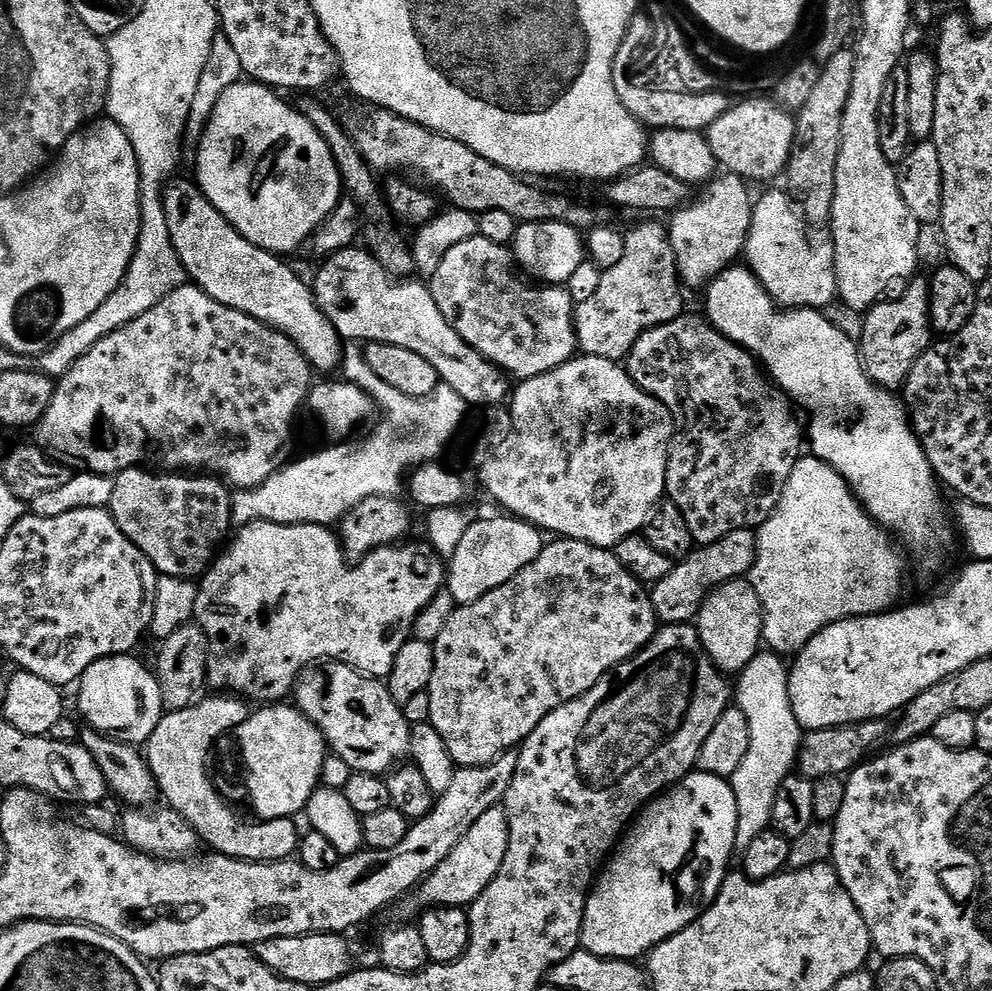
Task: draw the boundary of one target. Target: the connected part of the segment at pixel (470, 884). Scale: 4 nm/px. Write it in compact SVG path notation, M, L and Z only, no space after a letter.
M497 806L486 810L474 826L450 850L446 859L429 875L418 889L418 897L424 906L443 906L445 908L464 908L471 906L476 899L490 886L490 882L498 874L508 849L508 815L503 807Z

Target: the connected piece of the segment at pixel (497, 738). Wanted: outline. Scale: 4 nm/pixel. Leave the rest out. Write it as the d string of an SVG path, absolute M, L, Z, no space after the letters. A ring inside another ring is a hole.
M553 539L545 543L542 554L530 566L526 566L510 582L498 586L490 594L478 598L473 604L459 605L442 626L442 634L434 641L436 649L436 665L434 666L434 678L430 678L428 693L430 694L430 722L434 730L446 742L446 750L450 750L452 761L460 768L481 768L490 762L494 762L505 752L519 749L525 738L543 722L554 710L558 710L563 704L578 699L598 683L603 676L609 675L620 665L638 655L648 643L653 640L658 631L656 611L652 605L649 589L618 562L615 551L599 548L593 544L587 544L581 540Z

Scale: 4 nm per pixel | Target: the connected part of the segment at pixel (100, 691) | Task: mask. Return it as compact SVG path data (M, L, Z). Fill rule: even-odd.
M135 655L111 656L102 658L90 666L80 675L78 689L80 688L80 712L84 715L84 720L89 729L102 732L106 736L112 736L116 740L121 740L124 744L134 744L137 746L147 745L149 738L154 734L158 722L166 715L166 705L164 695L160 689L160 682L155 671L152 672L140 660L135 660Z

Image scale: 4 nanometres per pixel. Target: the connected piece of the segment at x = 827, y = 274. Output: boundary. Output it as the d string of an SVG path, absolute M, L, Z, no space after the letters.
M787 191L768 192L764 201L754 208L754 230L748 235L746 245L746 260L756 276L759 277L765 289L772 295L777 305L788 310L811 308L813 310L828 310L832 303L837 303L838 289L836 286L836 254L831 247L819 248L808 237L808 232L801 223L802 216L794 207L794 201Z

